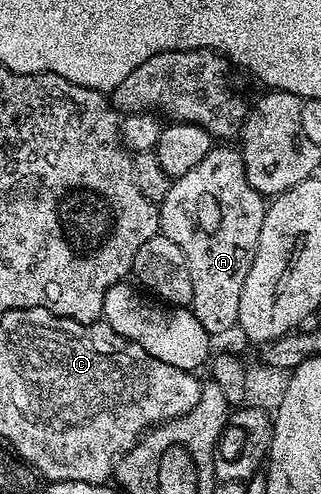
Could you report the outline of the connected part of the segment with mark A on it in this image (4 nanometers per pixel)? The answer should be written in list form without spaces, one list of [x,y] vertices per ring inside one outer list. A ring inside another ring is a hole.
[[[229,144],[218,145],[187,176],[172,179],[167,196],[159,204],[161,212],[160,232],[139,248],[133,261],[132,275],[143,288],[151,290],[162,303],[188,307],[203,324],[210,336],[225,334],[234,329],[239,320],[239,296],[243,292],[243,280],[253,263],[255,248],[259,244],[259,228],[263,228],[266,199],[247,180],[240,149]]]

